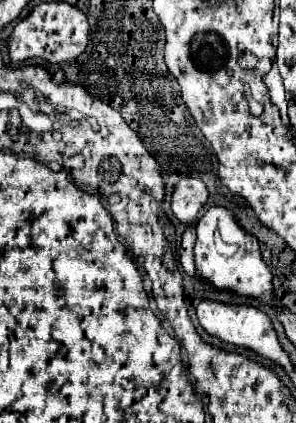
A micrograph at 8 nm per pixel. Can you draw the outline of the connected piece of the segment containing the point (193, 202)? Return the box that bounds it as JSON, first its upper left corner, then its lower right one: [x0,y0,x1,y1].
[171,177,209,225]

